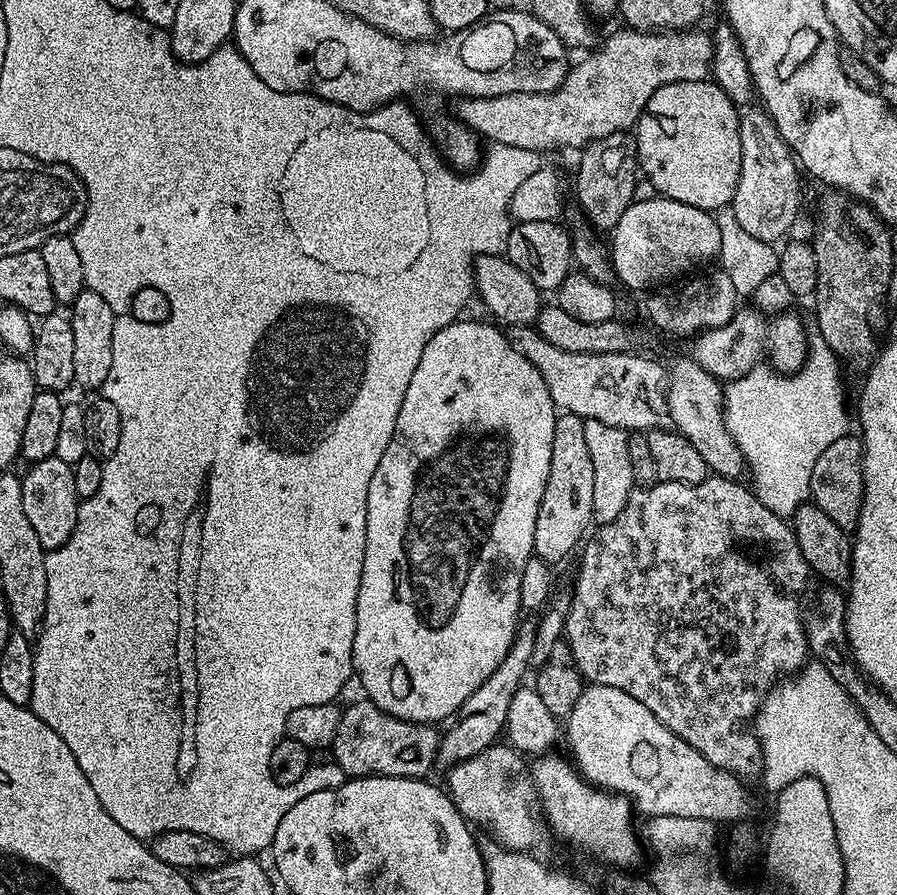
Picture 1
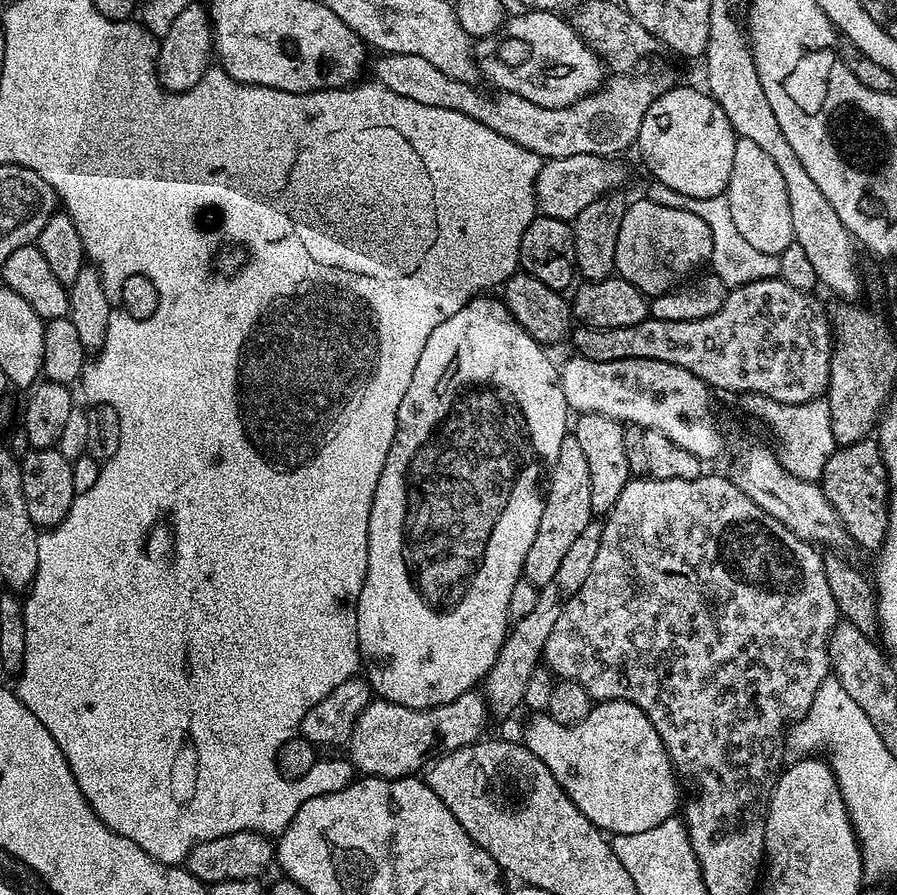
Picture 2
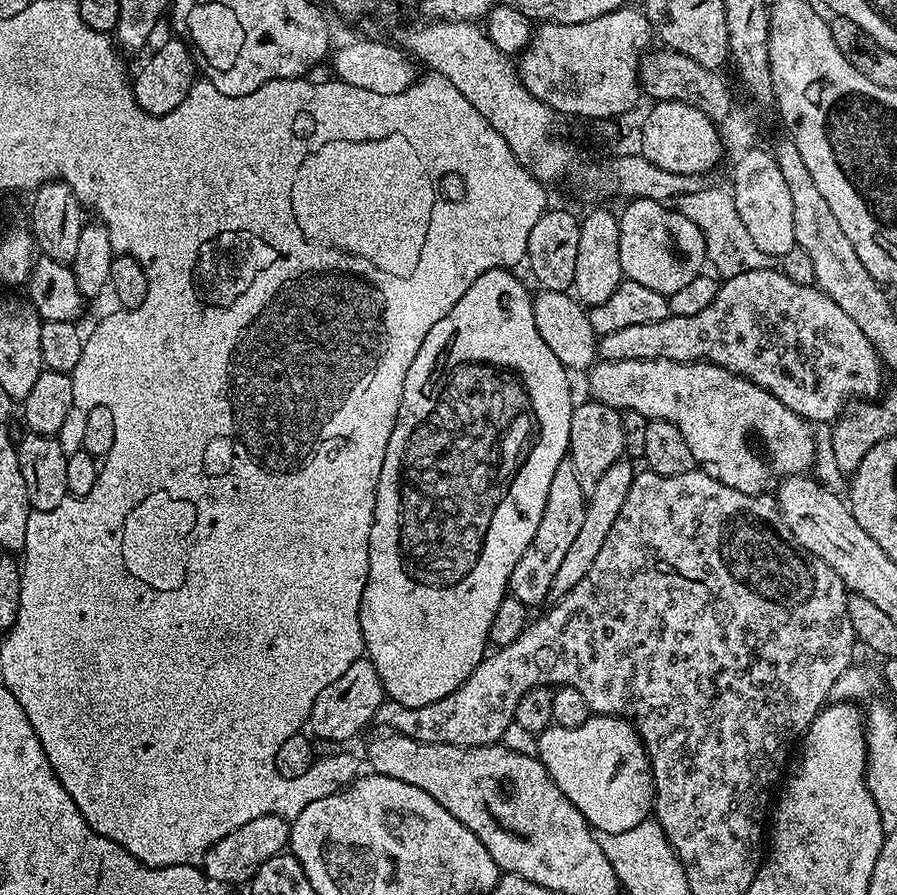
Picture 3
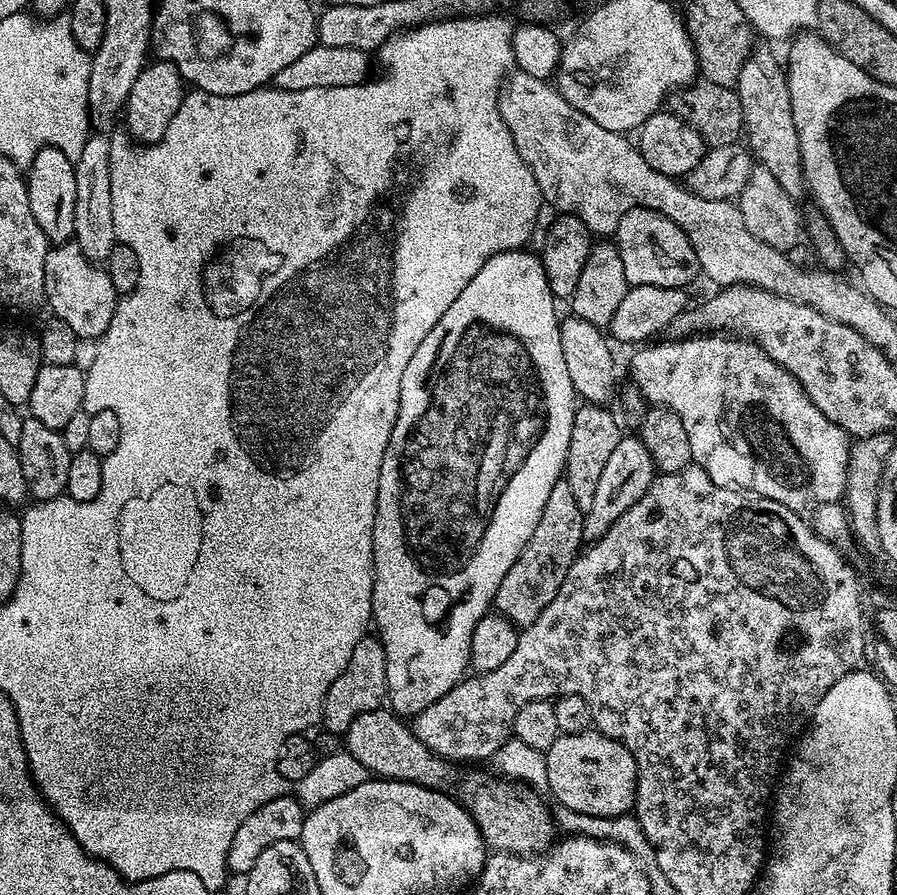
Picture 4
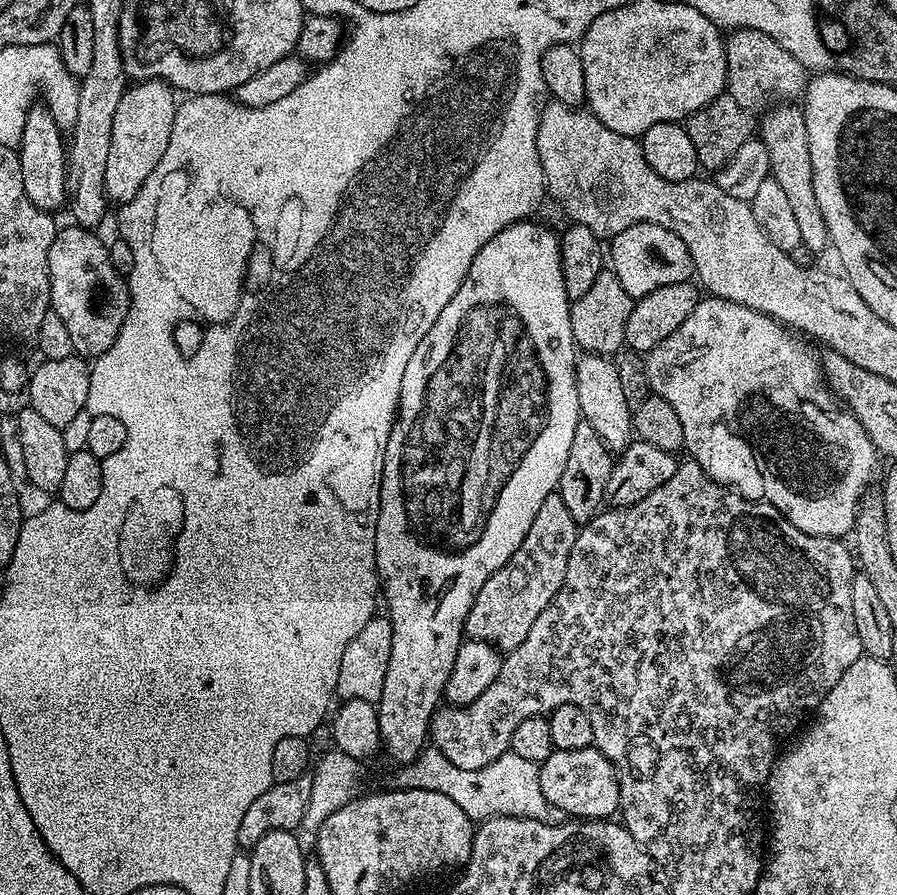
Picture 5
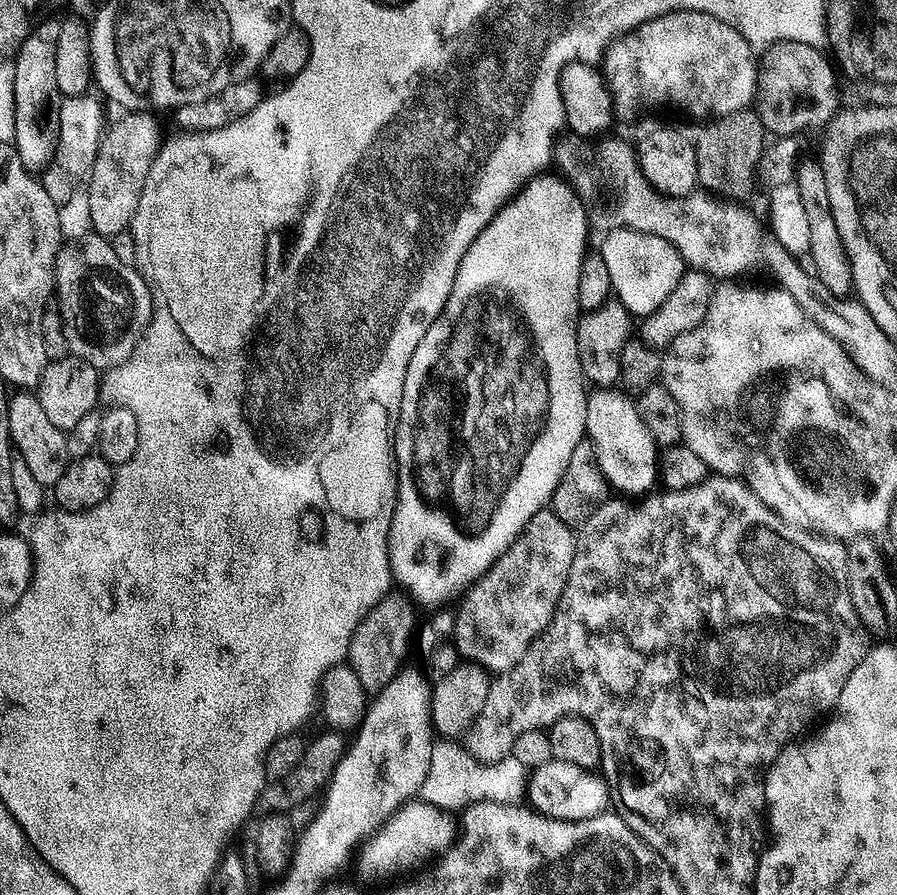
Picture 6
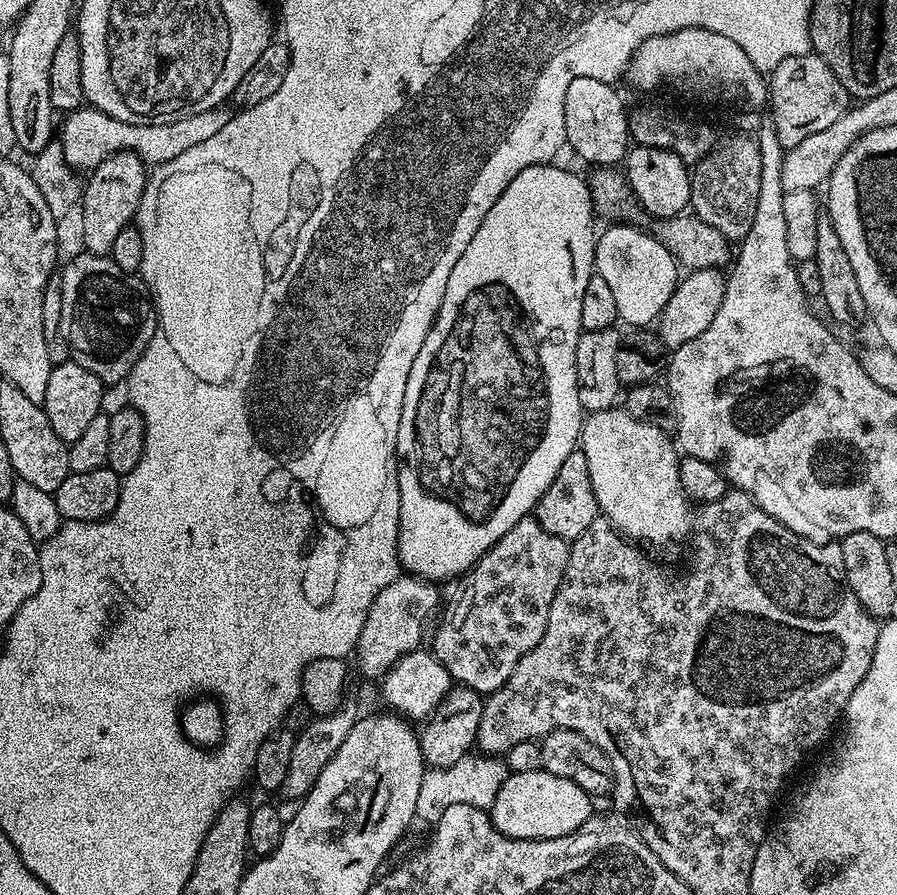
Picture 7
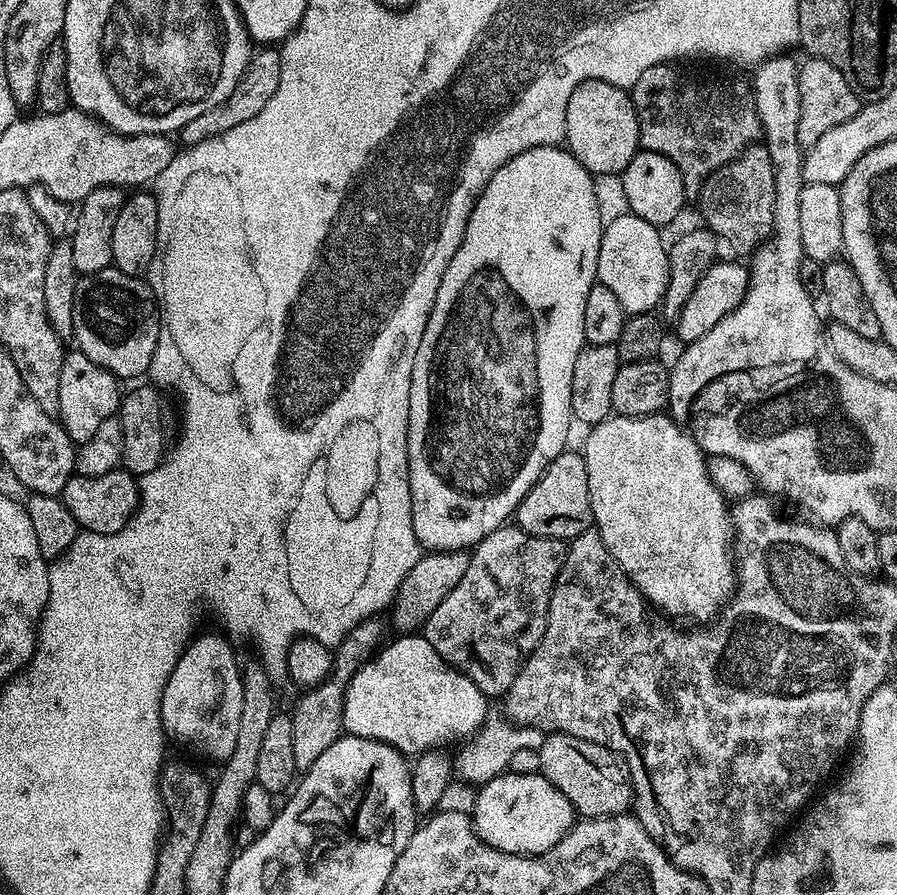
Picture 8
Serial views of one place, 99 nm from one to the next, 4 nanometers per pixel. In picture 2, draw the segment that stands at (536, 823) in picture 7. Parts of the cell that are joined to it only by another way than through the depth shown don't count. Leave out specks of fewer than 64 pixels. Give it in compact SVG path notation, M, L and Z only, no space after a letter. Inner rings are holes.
M601 700L593 703L586 718L577 724L554 722L554 718L547 714L529 715L524 725L522 743L535 756L542 758L542 762L546 762L546 770L554 774L574 806L578 806L578 810L582 810L582 814L586 814L586 818L590 818L590 822L605 834L621 836L654 830L658 822L673 819L681 807L681 781L672 766L672 759L662 746L662 738L658 738L658 730L654 730L650 718L646 718L646 714L638 710L634 702Z

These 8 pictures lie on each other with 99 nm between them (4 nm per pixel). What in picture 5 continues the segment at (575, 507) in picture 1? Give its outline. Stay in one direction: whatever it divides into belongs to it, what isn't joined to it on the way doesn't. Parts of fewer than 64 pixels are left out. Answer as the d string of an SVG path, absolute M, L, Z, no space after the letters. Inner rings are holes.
M559 491L551 492L542 501L542 510L534 514L534 522L530 522L522 546L518 546L507 562L486 578L482 590L478 590L478 598L474 598L470 614L466 614L465 637L492 644L504 654L522 646L526 634L530 634L530 626L534 626L538 614L550 606L562 586L562 578L566 578L566 562L570 562L577 531L578 526L570 510L566 510Z

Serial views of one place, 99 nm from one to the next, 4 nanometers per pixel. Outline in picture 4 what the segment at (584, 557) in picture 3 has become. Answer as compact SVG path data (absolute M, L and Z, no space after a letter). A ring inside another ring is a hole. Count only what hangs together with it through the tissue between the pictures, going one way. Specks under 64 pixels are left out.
M621 435L618 446L614 446L609 460L606 461L606 467L602 470L602 475L598 477L598 487L590 510L584 512L585 541L591 542L602 538L602 534L606 534L606 530L610 530L610 526L618 522L618 518L622 518L622 514L626 514L626 510L630 510L630 506L634 506L634 502L642 498L642 494L646 494L646 490L657 475L657 470L650 458L650 450L646 450L639 435Z

